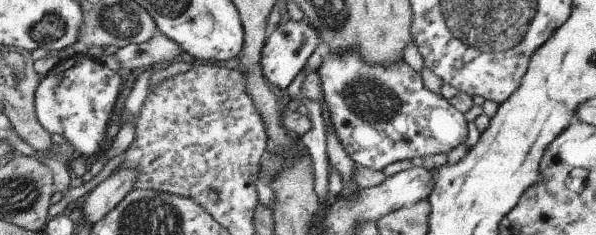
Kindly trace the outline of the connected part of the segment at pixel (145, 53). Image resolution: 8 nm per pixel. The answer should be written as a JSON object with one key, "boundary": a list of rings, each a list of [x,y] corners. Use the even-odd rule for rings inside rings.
{"boundary":[[[158,33],[147,42],[131,43],[119,48],[114,56],[125,69],[151,66],[150,69],[155,70],[157,67],[171,64],[180,52],[183,50],[174,40]]]}

